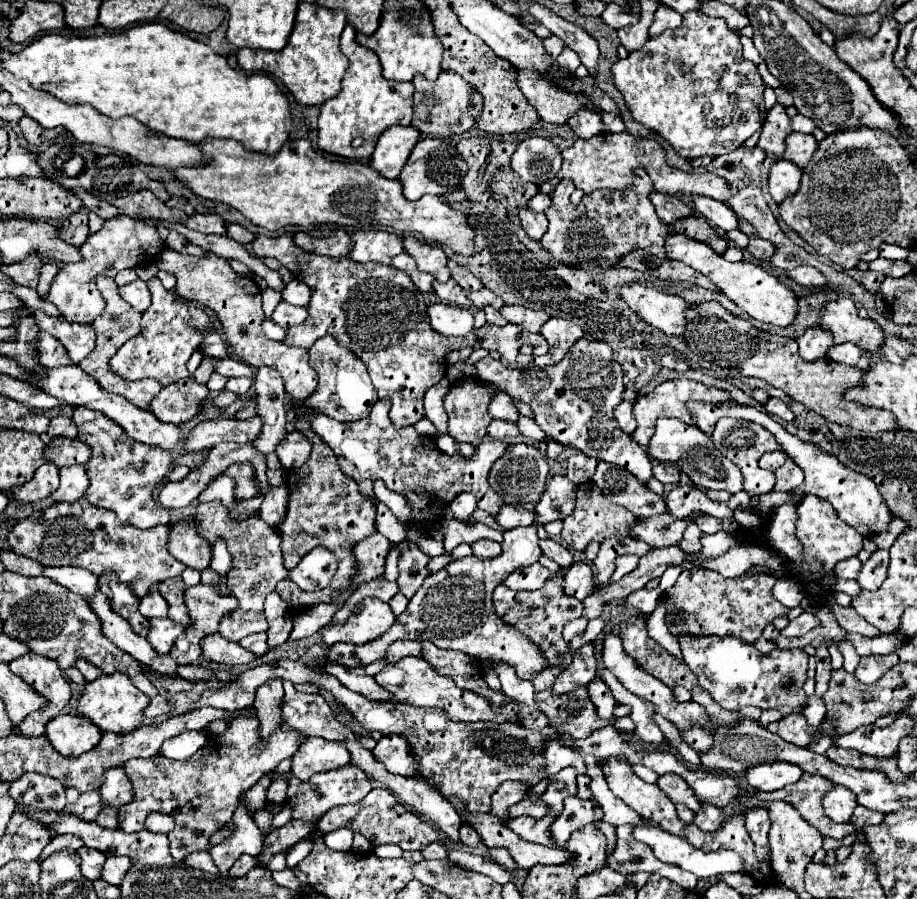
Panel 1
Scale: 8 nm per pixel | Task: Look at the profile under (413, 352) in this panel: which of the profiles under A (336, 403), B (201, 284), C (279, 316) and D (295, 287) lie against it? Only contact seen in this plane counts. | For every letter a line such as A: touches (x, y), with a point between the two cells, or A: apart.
A: touches (353, 354)
B: touches (295, 346)
C: touches (301, 322)
D: touches (307, 286)

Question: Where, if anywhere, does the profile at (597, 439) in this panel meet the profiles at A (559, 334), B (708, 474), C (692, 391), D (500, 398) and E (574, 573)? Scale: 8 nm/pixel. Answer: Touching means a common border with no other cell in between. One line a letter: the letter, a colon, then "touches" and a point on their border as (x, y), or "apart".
A: touches (561, 359)
B: touches (648, 456)
C: touches (637, 442)
D: touches (507, 393)
E: apart

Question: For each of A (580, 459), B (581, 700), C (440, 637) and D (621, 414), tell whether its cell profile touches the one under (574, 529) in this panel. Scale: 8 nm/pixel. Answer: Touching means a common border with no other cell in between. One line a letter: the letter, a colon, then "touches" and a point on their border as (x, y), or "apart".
A: touches (584, 482)
B: apart
C: touches (575, 503)
D: apart

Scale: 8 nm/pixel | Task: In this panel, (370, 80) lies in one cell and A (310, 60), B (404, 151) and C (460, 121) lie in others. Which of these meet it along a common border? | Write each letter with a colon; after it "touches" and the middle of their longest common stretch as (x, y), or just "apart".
A: touches (345, 69)
B: touches (383, 132)
C: touches (412, 102)

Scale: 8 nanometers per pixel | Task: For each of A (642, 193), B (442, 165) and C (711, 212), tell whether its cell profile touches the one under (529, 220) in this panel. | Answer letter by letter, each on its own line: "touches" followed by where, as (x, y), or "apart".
A: touches (547, 225)
B: apart
C: apart

